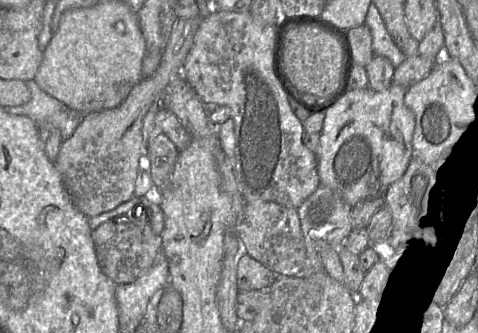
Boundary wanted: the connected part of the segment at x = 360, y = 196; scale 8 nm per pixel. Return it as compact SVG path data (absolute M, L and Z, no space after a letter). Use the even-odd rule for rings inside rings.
M393 84L383 91L374 91L369 87L348 90L326 111L316 152L320 184L337 192L352 207L362 200L383 196L407 170L414 150L413 135L416 120L404 102L406 91L406 88Z

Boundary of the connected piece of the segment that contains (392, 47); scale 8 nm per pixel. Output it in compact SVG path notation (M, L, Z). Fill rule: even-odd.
M373 2L370 3L364 24L368 26L372 35L372 53L390 60L394 69L406 59L405 55L393 41L384 21Z

